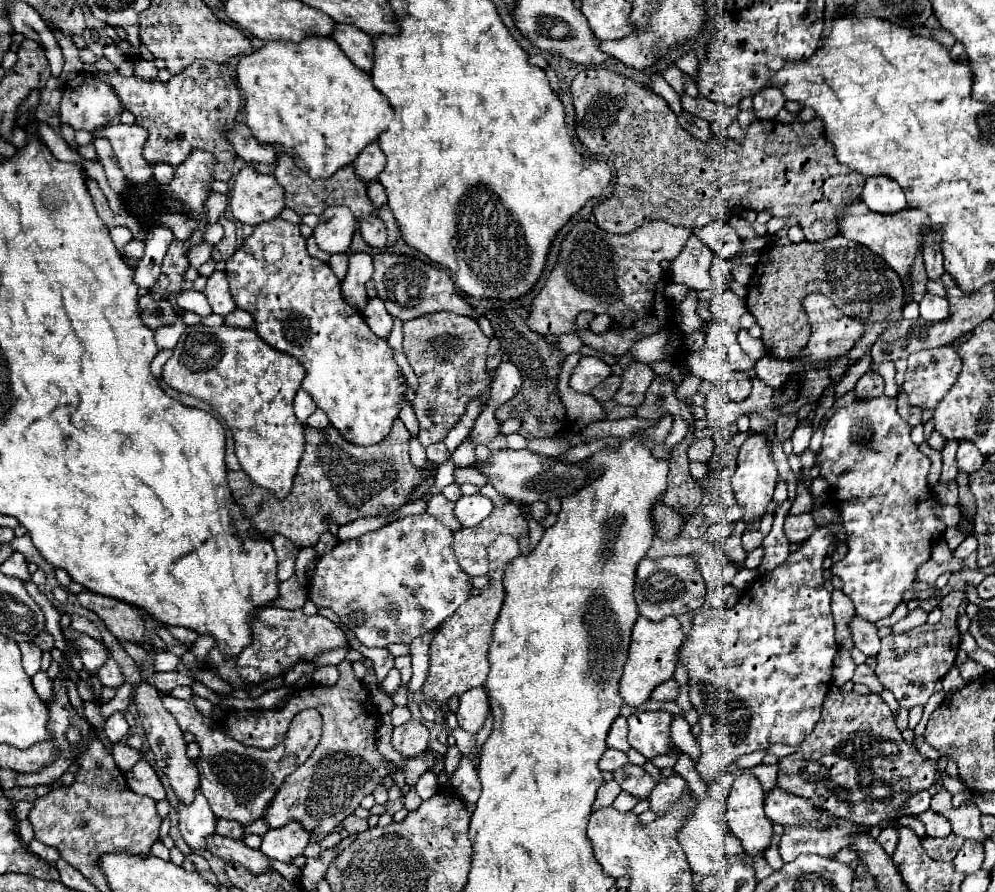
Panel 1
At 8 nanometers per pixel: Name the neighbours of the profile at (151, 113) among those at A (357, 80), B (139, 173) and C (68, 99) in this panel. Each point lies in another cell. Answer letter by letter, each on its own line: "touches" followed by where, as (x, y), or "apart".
A: touches (240, 93)
B: touches (144, 143)
C: touches (118, 97)

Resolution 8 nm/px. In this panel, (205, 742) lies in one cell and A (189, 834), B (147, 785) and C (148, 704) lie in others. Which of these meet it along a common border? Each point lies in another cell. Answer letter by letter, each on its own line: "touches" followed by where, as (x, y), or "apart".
A: touches (208, 803)
B: apart
C: touches (172, 715)

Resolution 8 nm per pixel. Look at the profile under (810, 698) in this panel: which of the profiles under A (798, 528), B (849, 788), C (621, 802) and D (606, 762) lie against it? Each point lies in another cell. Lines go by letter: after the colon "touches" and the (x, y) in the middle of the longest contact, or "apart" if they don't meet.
A: touches (809, 536)
B: touches (819, 716)
C: apart
D: apart

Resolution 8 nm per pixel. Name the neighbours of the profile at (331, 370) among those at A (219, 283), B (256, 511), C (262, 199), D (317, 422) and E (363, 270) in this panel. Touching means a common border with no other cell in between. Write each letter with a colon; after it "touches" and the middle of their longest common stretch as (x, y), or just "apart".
A: touches (229, 288)
B: touches (362, 445)
C: touches (267, 220)
D: touches (325, 415)
E: touches (346, 301)

